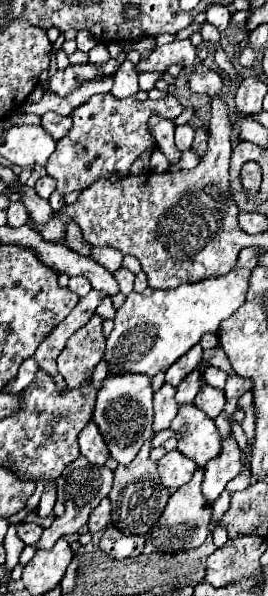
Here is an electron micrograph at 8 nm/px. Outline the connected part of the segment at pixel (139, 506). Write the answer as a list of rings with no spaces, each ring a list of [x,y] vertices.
[[[146,441],[130,465],[118,465],[118,469],[114,471],[114,485],[108,493],[108,499],[112,501],[112,525],[128,535],[144,535],[148,527],[158,521],[170,497],[168,489],[156,475],[156,463],[148,457],[150,449],[150,441]]]

